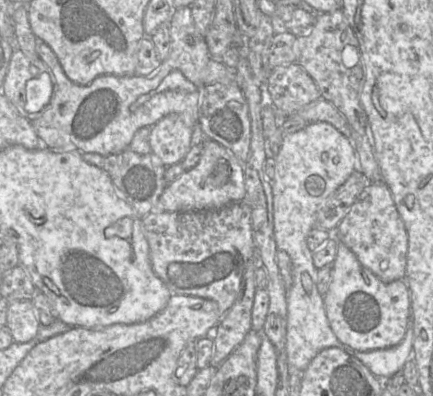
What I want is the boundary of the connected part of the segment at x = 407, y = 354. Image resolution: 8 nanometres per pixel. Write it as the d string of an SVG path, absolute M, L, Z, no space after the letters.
M411 307L405 336L397 345L384 349L358 351L344 344L344 351L360 360L379 379L386 380L401 375L405 362L412 358L413 354Z

